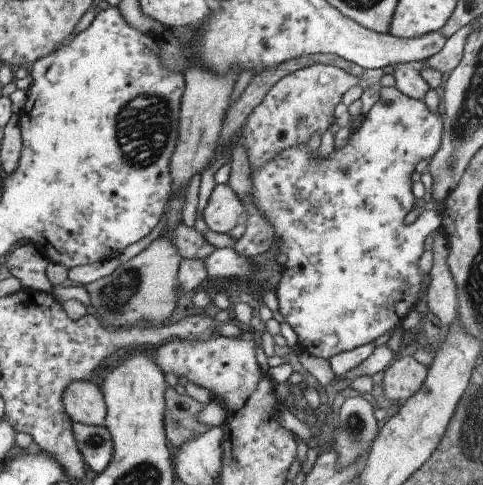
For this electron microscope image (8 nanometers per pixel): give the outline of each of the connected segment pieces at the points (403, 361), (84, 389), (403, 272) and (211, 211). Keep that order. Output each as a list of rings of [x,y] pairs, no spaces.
[[[410,353],[401,354],[383,372],[383,394],[393,402],[409,399],[418,391],[426,372],[427,368],[415,361]]]
[[[90,380],[73,381],[71,386],[65,387],[61,402],[73,422],[93,426],[103,422],[106,406],[102,392]]]
[[[394,86],[380,87],[378,93],[379,99],[365,121],[349,135],[345,146],[333,150],[327,159],[316,159],[317,149],[308,156],[305,145],[296,145],[284,149],[259,169],[250,170],[256,211],[268,220],[272,231],[274,228],[274,240],[281,240],[278,246],[273,242],[271,247],[287,256],[275,287],[279,311],[295,332],[300,350],[325,360],[371,343],[401,323],[421,288],[428,287],[428,273],[422,275],[416,264],[425,236],[440,226],[439,215],[428,209],[410,224],[405,224],[403,218],[415,208],[410,175],[415,163],[429,158],[439,146],[442,119],[437,112],[427,110],[424,101],[405,96]]]
[[[227,184],[215,185],[203,211],[203,220],[209,230],[227,234],[244,218],[244,206]]]

